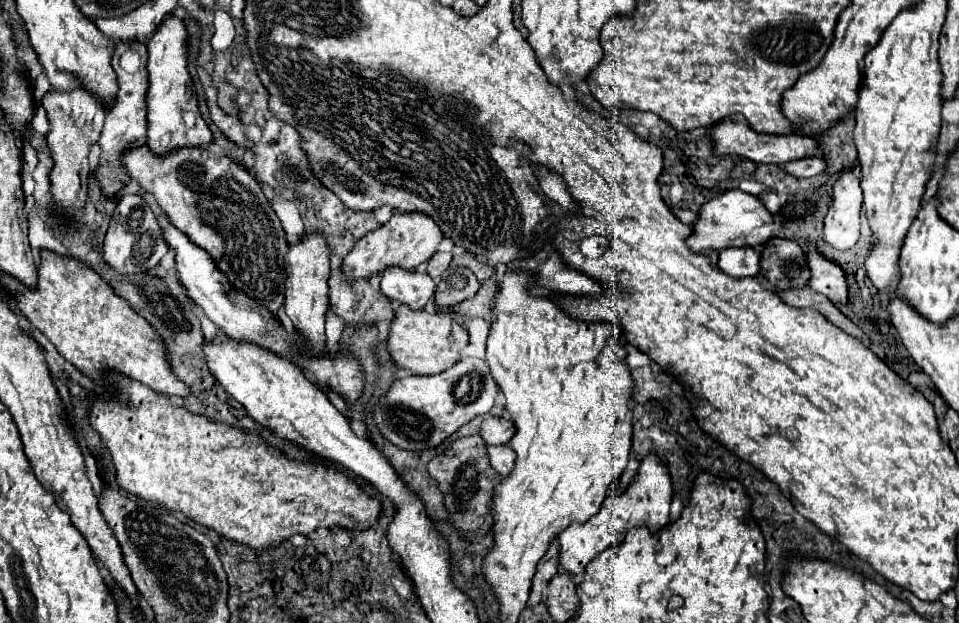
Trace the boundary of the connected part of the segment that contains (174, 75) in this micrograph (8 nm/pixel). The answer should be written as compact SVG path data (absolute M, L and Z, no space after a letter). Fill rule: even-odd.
M170 15L154 33L150 33L148 41L148 73L150 73L150 87L146 95L148 103L148 147L164 155L178 147L198 147L200 143L212 141L212 131L208 129L208 123L202 119L200 107L198 107L198 93L192 81L192 75L188 71L188 29L184 19ZM186 113L198 113L194 125L186 125L184 115Z

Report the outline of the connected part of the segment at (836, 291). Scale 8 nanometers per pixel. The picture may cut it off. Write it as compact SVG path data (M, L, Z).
M806 251L806 263L810 269L810 281L806 287L828 297L834 305L848 305L848 281L846 271L822 253Z

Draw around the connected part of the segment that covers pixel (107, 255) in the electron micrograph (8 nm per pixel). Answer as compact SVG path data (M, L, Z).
M122 195L110 219L110 227L104 239L104 259L118 273L132 275L156 267L166 253L168 253L168 245L162 237L162 229L150 205L146 205L146 201L140 195Z

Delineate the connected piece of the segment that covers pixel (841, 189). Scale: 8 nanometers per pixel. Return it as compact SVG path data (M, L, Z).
M846 169L834 183L832 203L824 217L824 241L834 249L850 249L860 237L860 211L860 179L852 169Z

